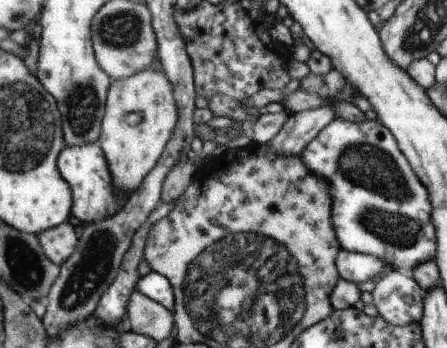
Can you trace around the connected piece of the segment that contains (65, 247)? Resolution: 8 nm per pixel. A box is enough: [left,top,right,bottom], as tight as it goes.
[36,221,78,265]

